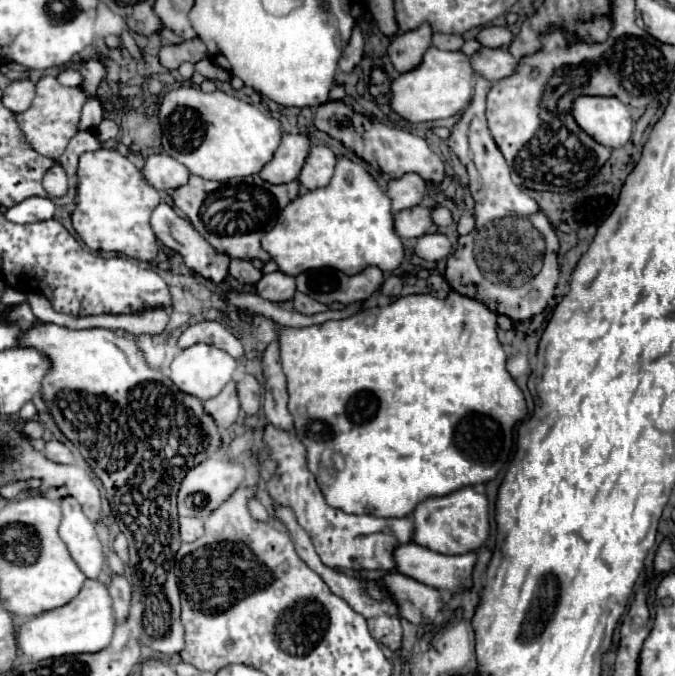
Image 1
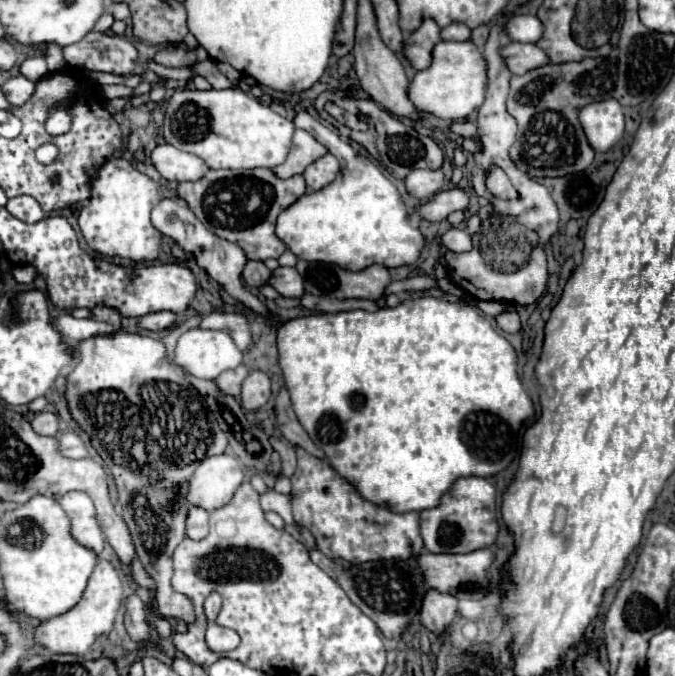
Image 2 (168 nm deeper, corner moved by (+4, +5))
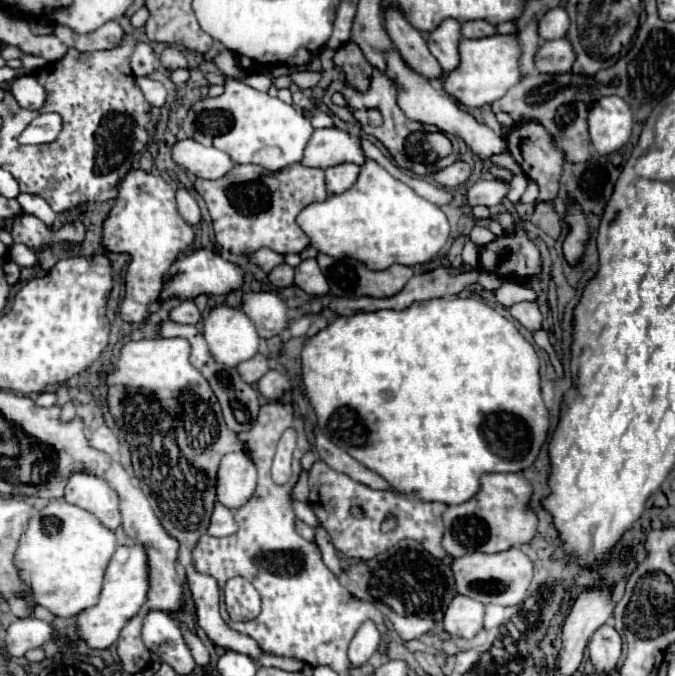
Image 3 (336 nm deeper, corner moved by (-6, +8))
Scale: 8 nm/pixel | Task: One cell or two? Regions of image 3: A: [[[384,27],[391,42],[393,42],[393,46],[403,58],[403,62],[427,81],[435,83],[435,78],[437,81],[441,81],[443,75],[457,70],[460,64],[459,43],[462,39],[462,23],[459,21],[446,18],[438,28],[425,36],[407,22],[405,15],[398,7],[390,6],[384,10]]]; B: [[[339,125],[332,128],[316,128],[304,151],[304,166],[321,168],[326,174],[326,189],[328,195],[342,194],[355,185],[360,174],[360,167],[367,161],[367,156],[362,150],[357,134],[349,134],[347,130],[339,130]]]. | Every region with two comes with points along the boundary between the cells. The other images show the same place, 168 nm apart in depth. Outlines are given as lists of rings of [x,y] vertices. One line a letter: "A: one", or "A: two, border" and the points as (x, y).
A: two, border (426, 36), (427, 47), (442, 68), (444, 74)
B: two, border (360, 166), (352, 162), (346, 162), (331, 165), (325, 170)

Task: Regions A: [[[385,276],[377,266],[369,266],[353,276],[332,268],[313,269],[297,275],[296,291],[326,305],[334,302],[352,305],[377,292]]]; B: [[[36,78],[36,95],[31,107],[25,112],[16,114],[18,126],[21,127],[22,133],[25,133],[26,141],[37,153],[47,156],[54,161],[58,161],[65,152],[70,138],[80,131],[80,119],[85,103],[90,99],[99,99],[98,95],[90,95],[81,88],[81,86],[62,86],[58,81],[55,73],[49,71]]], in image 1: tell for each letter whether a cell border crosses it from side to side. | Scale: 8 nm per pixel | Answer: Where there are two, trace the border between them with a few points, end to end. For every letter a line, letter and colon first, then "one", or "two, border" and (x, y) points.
A: one
B: one

